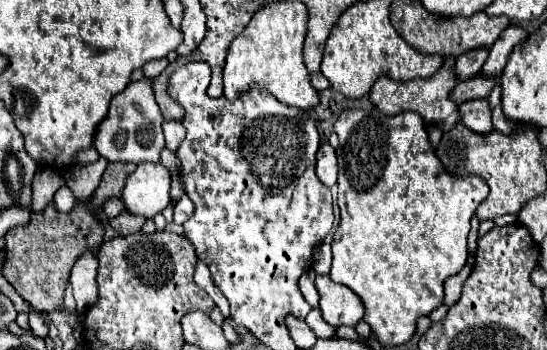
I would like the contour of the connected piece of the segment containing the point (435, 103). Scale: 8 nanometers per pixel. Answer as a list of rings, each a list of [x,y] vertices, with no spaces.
[[[446,58],[446,66],[434,74],[434,78],[416,78],[410,82],[390,82],[390,78],[380,78],[370,90],[370,102],[384,114],[394,116],[400,112],[416,112],[424,118],[426,126],[438,126],[442,132],[448,132],[458,122],[458,106],[448,100],[450,90],[456,84],[454,76],[454,58]]]

